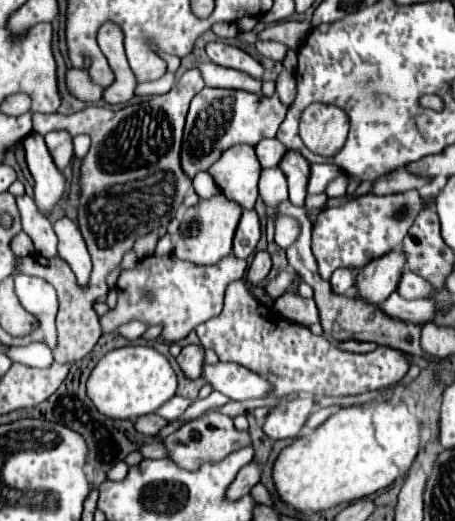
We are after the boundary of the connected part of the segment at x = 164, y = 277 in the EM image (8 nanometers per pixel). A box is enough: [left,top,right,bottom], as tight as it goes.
[100,254,248,342]

